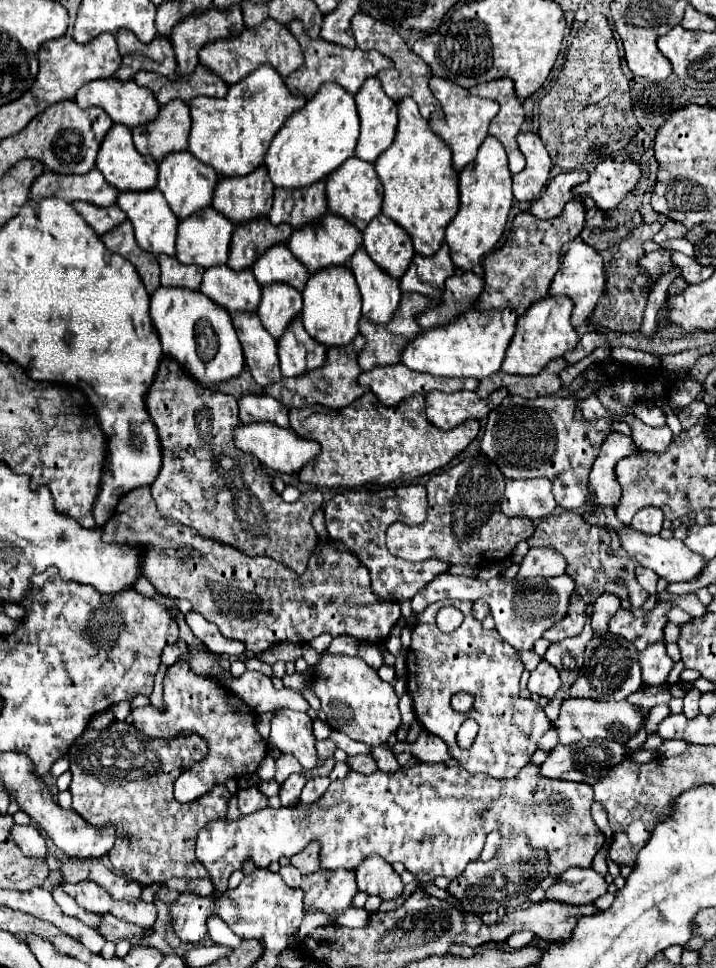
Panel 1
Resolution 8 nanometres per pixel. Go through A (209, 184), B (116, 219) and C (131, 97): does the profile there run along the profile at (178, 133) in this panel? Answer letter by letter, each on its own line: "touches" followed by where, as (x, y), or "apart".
A: touches (171, 154)
B: apart
C: touches (150, 121)

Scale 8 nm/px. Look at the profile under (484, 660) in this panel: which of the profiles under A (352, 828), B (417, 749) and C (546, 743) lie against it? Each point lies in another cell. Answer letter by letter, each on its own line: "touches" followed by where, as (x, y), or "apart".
A: touches (493, 776)
B: touches (441, 739)
C: touches (542, 736)

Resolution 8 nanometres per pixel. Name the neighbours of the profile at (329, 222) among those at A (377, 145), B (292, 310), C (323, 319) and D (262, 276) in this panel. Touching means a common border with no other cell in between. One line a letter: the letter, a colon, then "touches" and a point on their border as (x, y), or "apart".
A: apart
B: apart
C: touches (327, 268)
D: touches (298, 260)

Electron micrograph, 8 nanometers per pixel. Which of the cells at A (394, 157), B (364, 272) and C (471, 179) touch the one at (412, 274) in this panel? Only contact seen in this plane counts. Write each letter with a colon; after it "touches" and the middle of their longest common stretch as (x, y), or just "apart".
A: touches (433, 254)
B: touches (399, 286)
C: touches (450, 254)

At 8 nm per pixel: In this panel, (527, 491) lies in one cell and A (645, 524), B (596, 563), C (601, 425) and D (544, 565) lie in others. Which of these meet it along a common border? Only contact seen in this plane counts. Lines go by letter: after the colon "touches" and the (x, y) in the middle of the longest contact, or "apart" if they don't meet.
A: apart
B: touches (543, 518)
C: touches (538, 477)
D: apart

